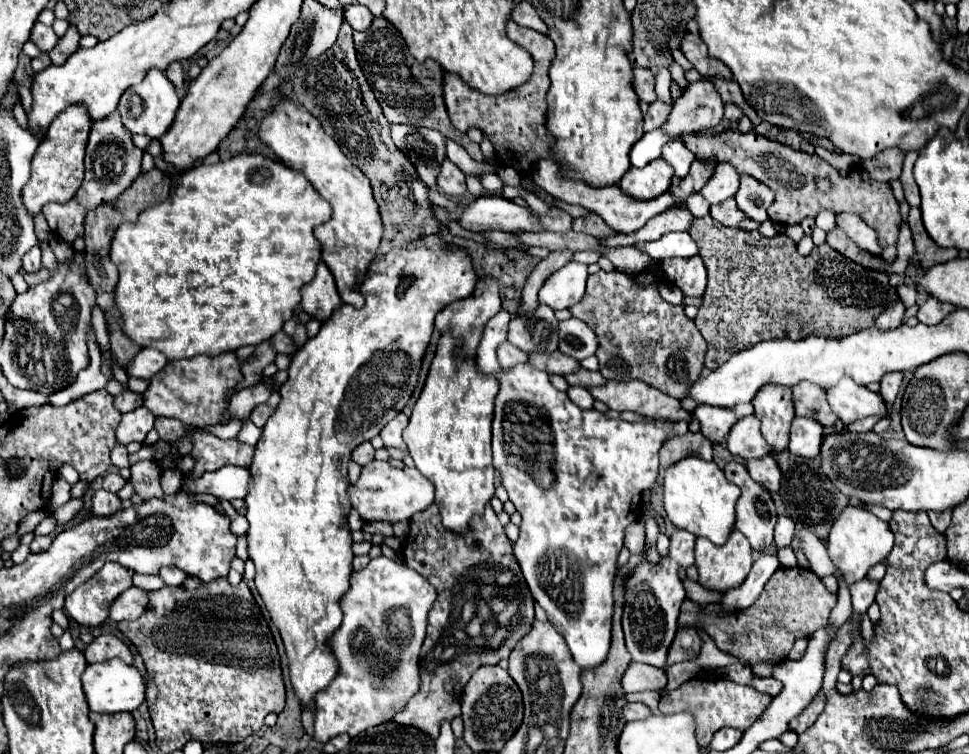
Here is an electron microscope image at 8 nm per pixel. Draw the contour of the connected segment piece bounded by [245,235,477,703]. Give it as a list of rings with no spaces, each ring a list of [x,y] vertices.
[[[429,235],[429,237],[423,237],[419,241],[413,241],[413,243],[407,243],[401,251],[389,251],[387,255],[383,255],[381,259],[375,257],[369,265],[369,271],[363,279],[363,285],[361,285],[361,293],[365,297],[365,305],[363,309],[355,309],[351,305],[341,305],[329,321],[325,321],[319,329],[319,333],[315,337],[311,337],[293,357],[291,357],[291,365],[287,369],[289,373],[289,379],[281,385],[279,389],[279,395],[281,395],[281,401],[275,409],[275,413],[267,419],[265,427],[263,427],[263,435],[261,439],[257,441],[255,445],[255,457],[253,457],[253,463],[249,467],[251,471],[251,489],[245,497],[247,501],[247,521],[249,521],[249,531],[247,531],[247,541],[249,541],[249,557],[251,561],[255,563],[255,569],[257,569],[257,575],[255,575],[255,587],[261,595],[261,599],[265,601],[267,605],[267,611],[273,619],[273,623],[279,627],[279,633],[283,637],[283,643],[285,643],[285,651],[287,651],[287,657],[289,657],[289,671],[291,671],[291,683],[293,683],[293,689],[299,697],[301,703],[309,703],[313,701],[315,693],[325,689],[333,677],[337,675],[337,661],[327,645],[329,637],[335,633],[335,629],[339,627],[341,619],[343,619],[343,613],[339,609],[339,599],[347,593],[349,589],[349,575],[351,575],[351,561],[353,561],[353,551],[351,551],[351,531],[349,531],[349,525],[347,525],[347,515],[351,511],[351,501],[347,499],[347,489],[349,489],[349,479],[345,481],[345,473],[347,473],[347,463],[351,459],[351,451],[359,445],[359,443],[365,443],[365,441],[371,441],[373,437],[377,437],[381,433],[381,429],[389,423],[391,417],[395,417],[409,401],[411,393],[413,393],[413,387],[417,383],[417,375],[419,375],[419,369],[421,369],[421,359],[425,355],[425,349],[429,345],[429,339],[431,339],[431,333],[433,333],[433,319],[435,315],[449,303],[453,301],[459,301],[459,299],[465,299],[473,293],[475,289],[475,283],[477,283],[477,275],[473,271],[473,265],[471,265],[471,259],[465,251],[461,251],[459,247],[449,247],[441,241],[439,235]]]

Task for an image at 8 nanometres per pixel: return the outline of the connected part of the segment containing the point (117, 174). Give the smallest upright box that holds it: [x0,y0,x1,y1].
[43,111,143,243]

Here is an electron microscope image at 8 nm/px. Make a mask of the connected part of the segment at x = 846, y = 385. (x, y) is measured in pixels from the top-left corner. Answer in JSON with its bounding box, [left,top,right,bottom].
[827,377,887,423]

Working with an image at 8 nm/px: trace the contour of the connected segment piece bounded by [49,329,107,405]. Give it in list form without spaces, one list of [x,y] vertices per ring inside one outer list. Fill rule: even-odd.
[[[93,329],[87,335],[87,345],[89,345],[89,355],[91,355],[89,367],[77,375],[77,379],[75,379],[75,383],[71,387],[49,395],[51,405],[67,405],[67,403],[87,395],[93,389],[99,391],[99,389],[105,387],[107,377],[101,373],[101,351],[99,351],[99,345],[95,341],[95,331]]]

